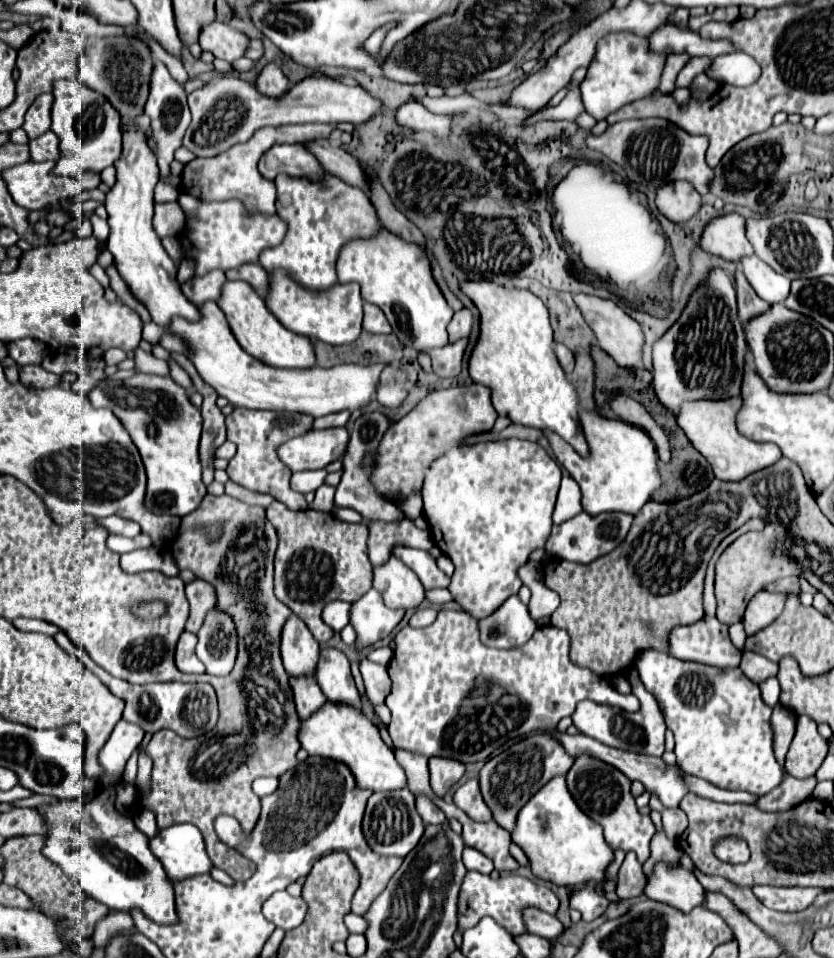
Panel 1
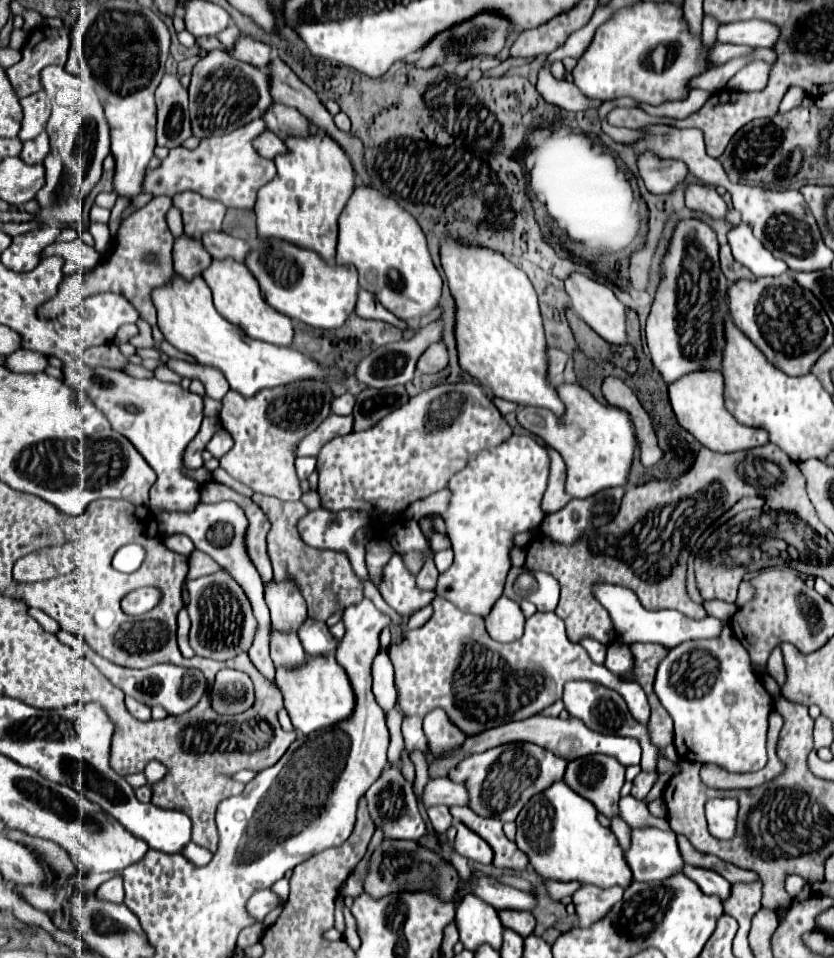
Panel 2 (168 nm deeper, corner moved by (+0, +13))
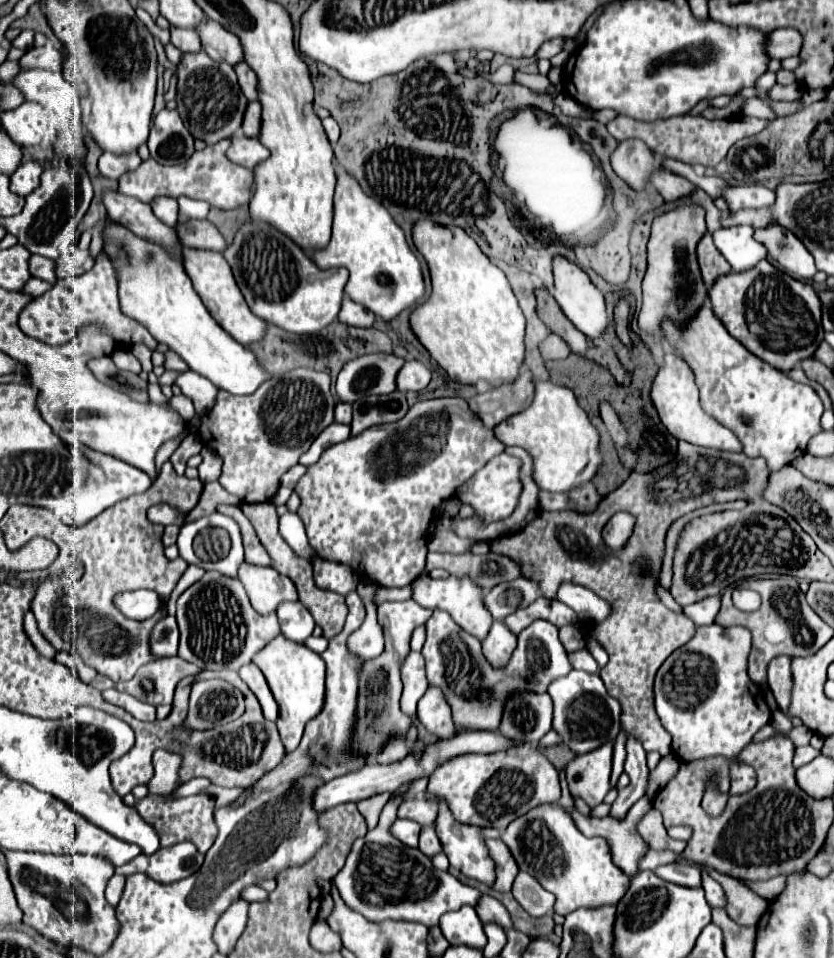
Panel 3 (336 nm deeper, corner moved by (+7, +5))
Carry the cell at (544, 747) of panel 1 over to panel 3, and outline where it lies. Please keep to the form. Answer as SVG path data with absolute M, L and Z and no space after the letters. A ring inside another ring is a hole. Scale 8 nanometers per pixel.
M529 742L519 744L513 751L497 751L493 755L463 755L461 759L449 759L449 763L443 763L431 777L427 785L427 793L443 799L455 821L463 825L475 825L475 827L495 827L499 831L505 831L505 827L531 811L533 807L541 803L557 803L561 797L561 785L559 785L559 771L543 757L537 755L537 748Z

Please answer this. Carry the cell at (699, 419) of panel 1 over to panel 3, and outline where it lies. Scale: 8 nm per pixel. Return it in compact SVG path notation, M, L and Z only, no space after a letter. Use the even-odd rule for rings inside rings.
M671 351L665 353L665 365L663 369L659 369L653 381L651 399L659 411L659 419L675 439L683 439L687 443L699 447L711 447L719 451L741 451L741 441L735 437L735 433L703 411L699 401L699 387L695 383L695 373L681 359L679 353L671 353Z

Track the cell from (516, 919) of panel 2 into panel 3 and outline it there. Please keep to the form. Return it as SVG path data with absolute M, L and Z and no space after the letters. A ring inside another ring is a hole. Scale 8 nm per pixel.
M489 895L485 899L481 899L481 903L475 907L475 911L477 911L477 915L481 915L483 923L497 923L505 931L513 929L513 921L511 921L507 907Z

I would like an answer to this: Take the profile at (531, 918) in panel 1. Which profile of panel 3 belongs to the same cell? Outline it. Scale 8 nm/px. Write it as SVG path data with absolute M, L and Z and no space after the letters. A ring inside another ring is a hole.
M427 779L413 781L409 787L411 789L407 791L407 795L391 797L383 807L379 825L373 831L369 831L363 839L357 839L353 843L347 863L335 875L333 883L337 885L341 899L369 921L379 923L381 919L403 919L403 921L423 923L427 927L437 927L443 913L453 911L461 905L475 907L483 897L483 893L475 887L461 883L449 871L441 871L433 867L431 859L423 855L419 849L405 847L401 841L389 835L391 819L397 819L399 805L405 799L423 793L427 789Z

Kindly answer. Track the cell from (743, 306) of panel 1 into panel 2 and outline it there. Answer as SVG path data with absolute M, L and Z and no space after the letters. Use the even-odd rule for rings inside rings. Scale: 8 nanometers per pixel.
M720 245L720 267L722 267L728 283L734 283L738 279L754 279L754 275L748 271L748 267L736 263L728 245Z

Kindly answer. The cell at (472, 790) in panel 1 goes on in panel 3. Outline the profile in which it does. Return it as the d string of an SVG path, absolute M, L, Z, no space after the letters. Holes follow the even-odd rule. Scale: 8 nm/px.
M413 797L413 799L407 799L401 803L399 807L399 817L401 819L411 819L419 825L429 825L437 819L437 813L439 813L439 805L435 801L429 801L425 797Z

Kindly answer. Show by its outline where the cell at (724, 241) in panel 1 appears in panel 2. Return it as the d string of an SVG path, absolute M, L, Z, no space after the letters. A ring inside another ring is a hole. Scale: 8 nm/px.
M688 185L684 189L684 199L688 209L702 211L716 219L722 219L728 213L724 199L716 193L714 187L708 187L708 185Z

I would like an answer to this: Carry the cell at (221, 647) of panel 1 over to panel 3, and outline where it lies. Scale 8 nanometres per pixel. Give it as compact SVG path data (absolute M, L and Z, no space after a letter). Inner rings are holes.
M207 571L201 581L193 583L177 599L177 623L181 631L179 657L195 663L199 669L233 669L251 661L263 647L273 641L281 629L277 615L259 615L241 587L239 579L229 579L217 571Z

